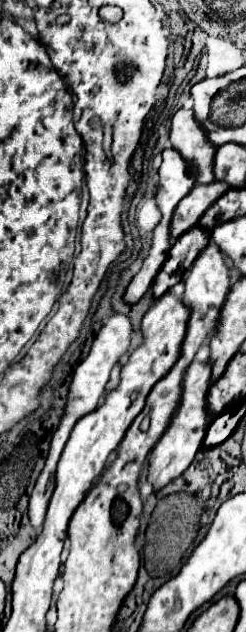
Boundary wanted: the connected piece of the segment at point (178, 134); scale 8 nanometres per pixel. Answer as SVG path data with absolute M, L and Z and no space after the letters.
M179 109L173 117L171 143L185 159L191 159L197 169L197 183L211 183L215 147L209 143L203 125L195 119L193 109Z

